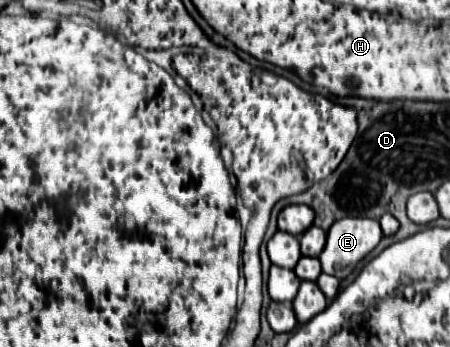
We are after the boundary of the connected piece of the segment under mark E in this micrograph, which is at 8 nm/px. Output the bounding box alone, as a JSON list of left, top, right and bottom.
[319,217,383,279]

